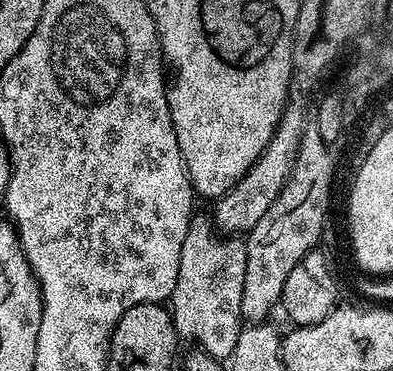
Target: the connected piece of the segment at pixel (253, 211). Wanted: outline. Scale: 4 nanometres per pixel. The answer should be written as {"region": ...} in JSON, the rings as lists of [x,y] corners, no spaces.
{"region":[[[293,91],[288,106],[280,116],[278,126],[274,130],[272,141],[268,143],[266,150],[258,158],[258,162],[254,162],[254,166],[250,166],[250,170],[246,170],[246,174],[225,196],[221,196],[215,201],[214,224],[221,233],[247,234],[251,232],[254,226],[258,226],[262,214],[266,214],[266,210],[270,210],[274,198],[278,198],[282,186],[288,180],[292,164],[296,161],[296,151],[300,145],[302,134],[306,131],[303,108],[303,94]]]}

